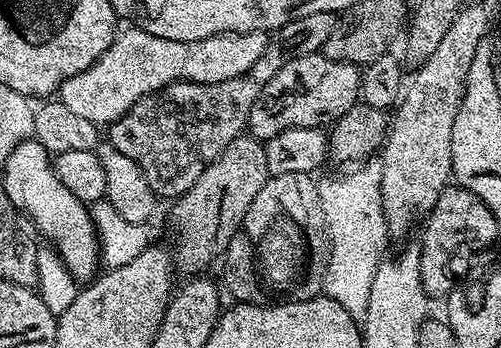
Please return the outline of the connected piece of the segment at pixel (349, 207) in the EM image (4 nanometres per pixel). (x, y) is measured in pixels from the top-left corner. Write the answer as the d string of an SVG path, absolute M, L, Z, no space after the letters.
M367 159L351 169L354 169L351 173L317 182L330 239L330 258L322 280L322 293L340 303L348 315L361 319L368 311L368 294L372 292L372 279L376 279L378 264L384 259L382 252L386 249L388 234L380 191L381 160Z

